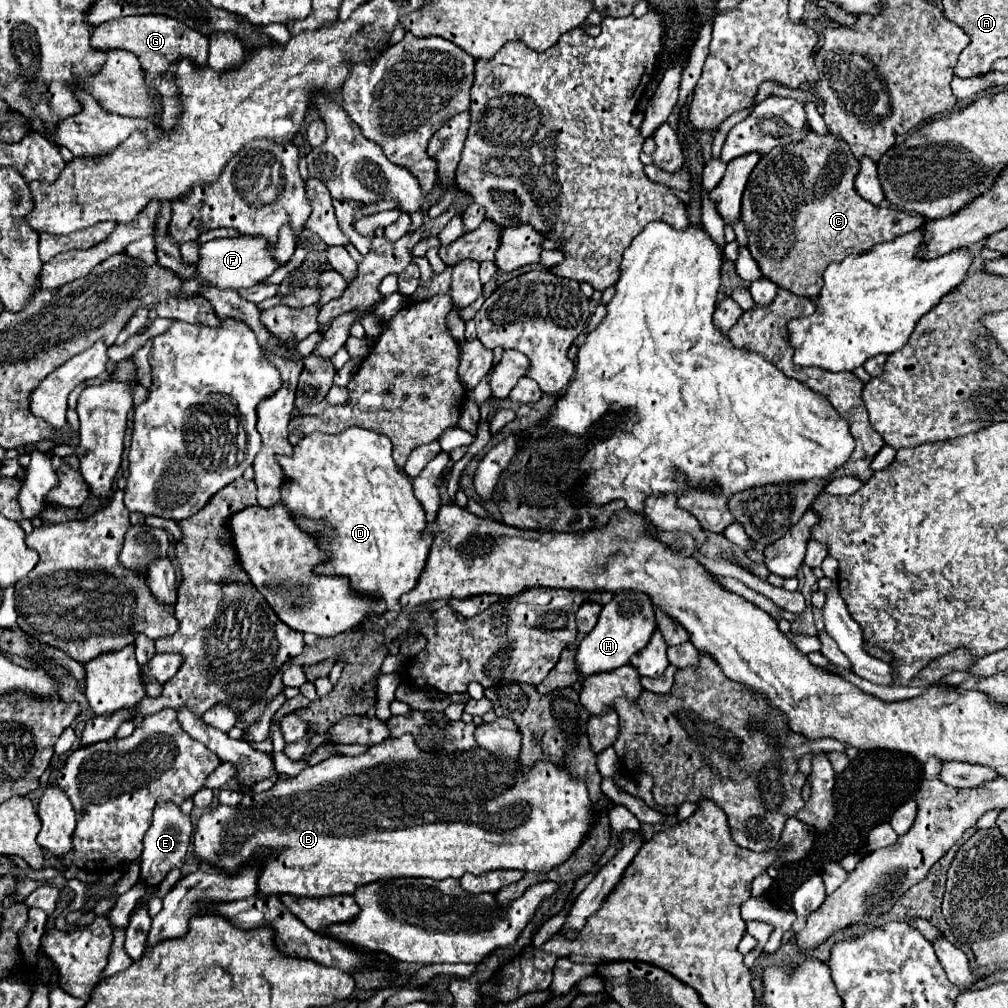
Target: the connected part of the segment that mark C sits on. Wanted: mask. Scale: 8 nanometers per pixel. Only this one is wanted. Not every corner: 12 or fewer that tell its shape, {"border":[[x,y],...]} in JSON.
{"border":[[833,134],[773,148],[743,192],[767,280],[817,298],[831,262],[925,222],[865,202]]}

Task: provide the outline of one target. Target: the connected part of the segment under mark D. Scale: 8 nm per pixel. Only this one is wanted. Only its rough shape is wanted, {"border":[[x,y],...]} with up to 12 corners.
{"border":[[353,426],[277,456],[283,504],[355,592],[401,612],[431,548],[391,440]]}

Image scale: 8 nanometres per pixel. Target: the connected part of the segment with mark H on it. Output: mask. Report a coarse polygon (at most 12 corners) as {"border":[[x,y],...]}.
{"border":[[617,592],[579,644],[581,680],[629,664],[657,628],[647,594]]}

